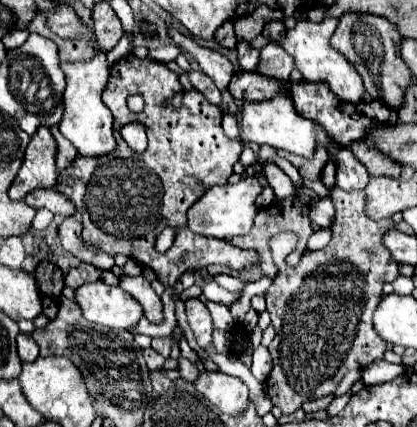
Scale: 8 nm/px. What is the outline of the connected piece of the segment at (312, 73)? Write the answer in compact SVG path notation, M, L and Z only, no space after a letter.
M325 16L321 22L311 22L311 20L299 20L295 28L287 30L285 38L281 38L281 46L295 58L295 68L303 74L303 78L307 82L327 82L329 88L337 94L337 98L345 100L345 102L361 102L365 88L363 88L363 80L357 74L355 66L349 64L349 60L339 54L331 44L331 36L335 32L339 24L339 18L333 16Z

